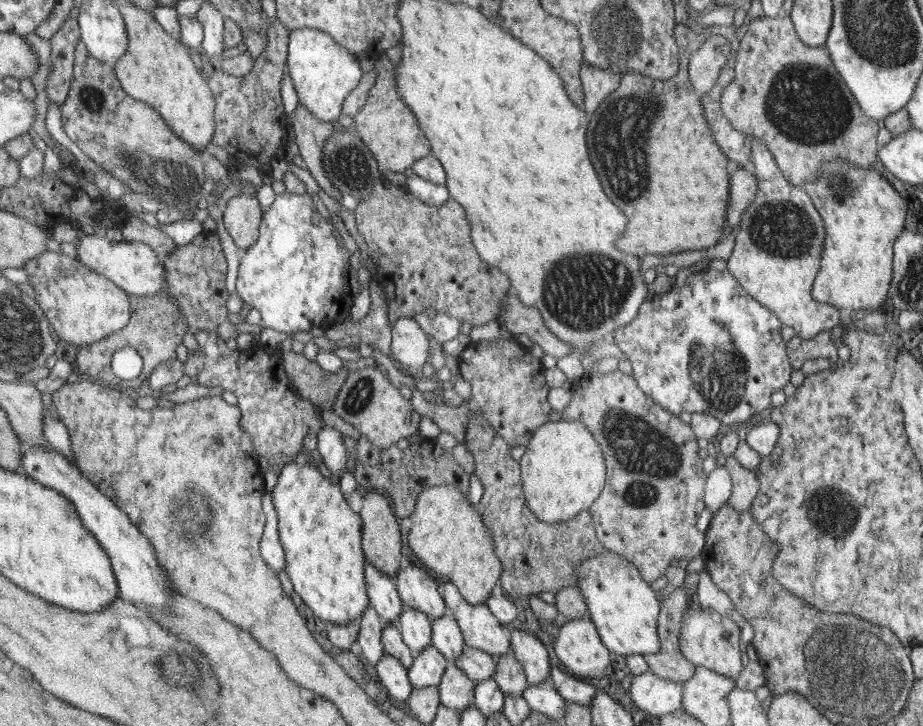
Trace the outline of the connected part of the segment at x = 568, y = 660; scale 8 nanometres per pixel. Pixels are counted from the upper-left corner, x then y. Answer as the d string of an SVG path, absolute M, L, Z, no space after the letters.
M590 618L569 619L553 644L556 658L577 678L598 676L610 664L610 652Z

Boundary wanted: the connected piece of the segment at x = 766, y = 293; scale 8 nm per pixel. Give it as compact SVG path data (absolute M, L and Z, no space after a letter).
M756 136L751 141L750 165L755 170L757 195L742 214L740 232L727 260L727 269L760 304L776 313L781 324L793 328L795 334L804 339L814 338L822 331L839 326L842 318L842 310L817 301L812 294L822 262L824 222L810 195L782 176L775 156Z

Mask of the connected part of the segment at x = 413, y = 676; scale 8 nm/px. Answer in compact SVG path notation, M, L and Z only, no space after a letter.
M428 645L414 657L407 675L413 687L437 687L441 683L446 666L447 662L440 651L434 645Z

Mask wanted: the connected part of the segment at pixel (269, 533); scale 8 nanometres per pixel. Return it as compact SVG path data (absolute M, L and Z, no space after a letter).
M272 492L262 496L262 508L266 512L266 524L264 537L259 545L259 552L262 554L272 569L276 572L284 570L286 567L286 550L280 543L279 517L273 504Z

